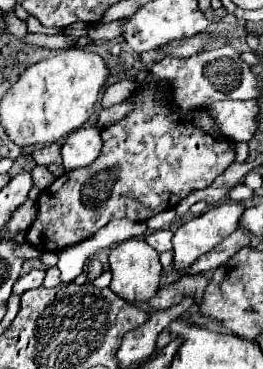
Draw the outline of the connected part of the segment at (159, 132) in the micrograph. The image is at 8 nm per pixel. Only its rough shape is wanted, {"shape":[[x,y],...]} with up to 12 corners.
{"shape":[[154,91],[92,165],[38,195],[26,241],[60,251],[208,187],[234,147]]}

